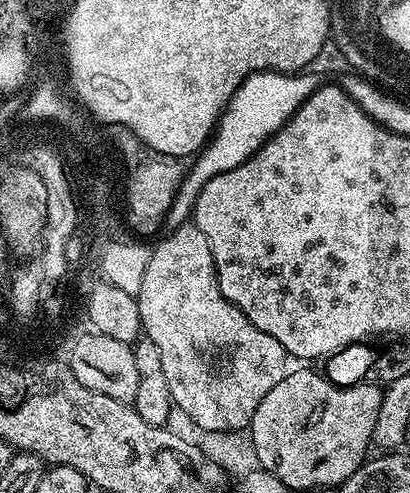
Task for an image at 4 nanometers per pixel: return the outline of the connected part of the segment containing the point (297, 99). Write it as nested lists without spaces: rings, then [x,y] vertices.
[[[258,71],[244,79],[220,112],[210,142],[193,158],[192,167],[174,197],[174,205],[170,205],[166,213],[163,230],[170,232],[189,222],[196,209],[198,193],[202,193],[206,181],[214,181],[218,173],[226,173],[245,163],[321,86],[321,76],[309,73]]]

